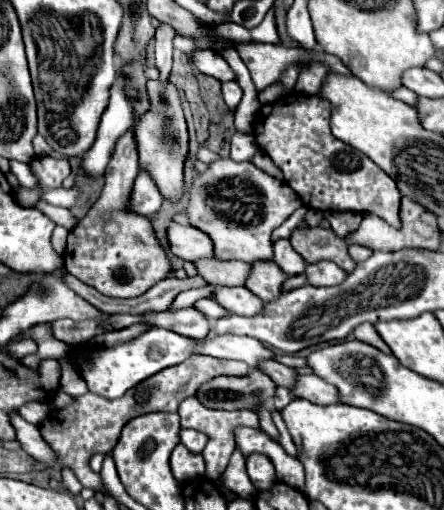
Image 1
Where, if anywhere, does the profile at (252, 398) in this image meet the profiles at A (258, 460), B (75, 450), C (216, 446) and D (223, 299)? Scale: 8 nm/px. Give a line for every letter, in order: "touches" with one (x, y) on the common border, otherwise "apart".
A: apart
B: touches (220, 375)
C: touches (219, 409)
D: apart

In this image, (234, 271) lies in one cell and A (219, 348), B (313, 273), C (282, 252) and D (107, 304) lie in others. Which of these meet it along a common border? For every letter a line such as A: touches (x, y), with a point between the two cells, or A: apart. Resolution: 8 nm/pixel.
A: apart
B: apart
C: apart
D: touches (202, 277)

